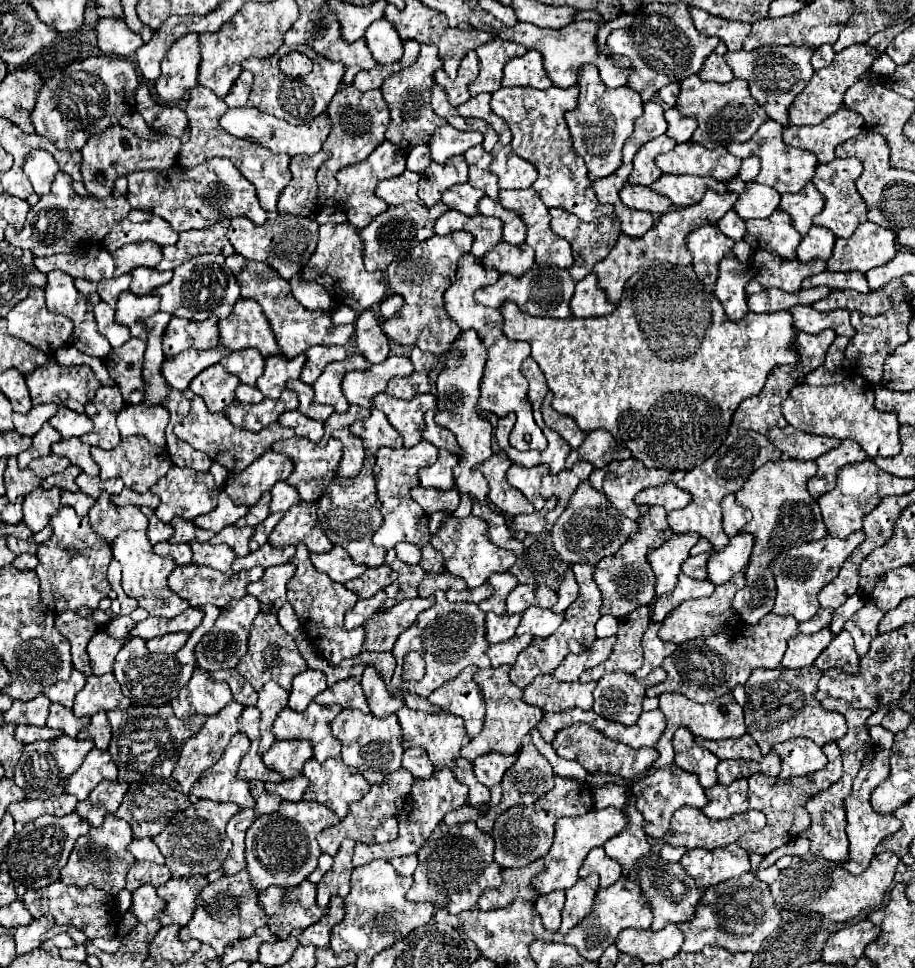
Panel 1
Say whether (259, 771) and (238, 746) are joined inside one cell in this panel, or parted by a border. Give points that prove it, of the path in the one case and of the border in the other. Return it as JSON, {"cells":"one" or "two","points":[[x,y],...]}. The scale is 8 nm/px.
{"cells":"two","points":[[249,782],[245,780],[238,780],[237,773],[239,765],[241,764],[243,757],[245,757],[245,755],[249,752],[250,744],[252,742]]}

